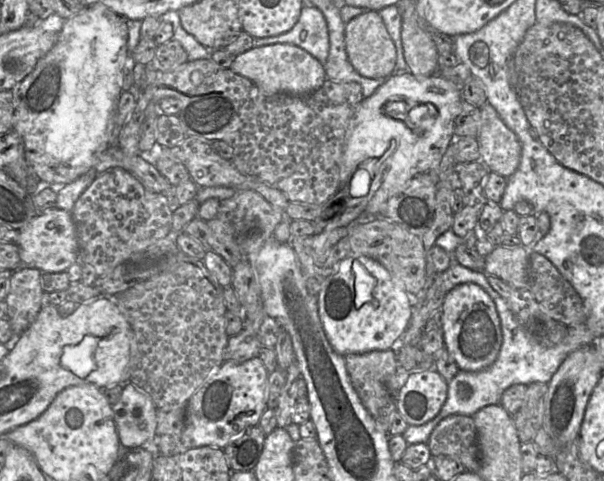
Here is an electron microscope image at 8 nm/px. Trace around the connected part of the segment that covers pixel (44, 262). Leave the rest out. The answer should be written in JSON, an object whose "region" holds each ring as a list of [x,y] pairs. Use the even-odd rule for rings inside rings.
{"region":[[[52,208],[37,214],[19,231],[17,240],[21,263],[34,267],[41,272],[63,272],[79,261],[79,242],[72,213],[63,209]]]}

